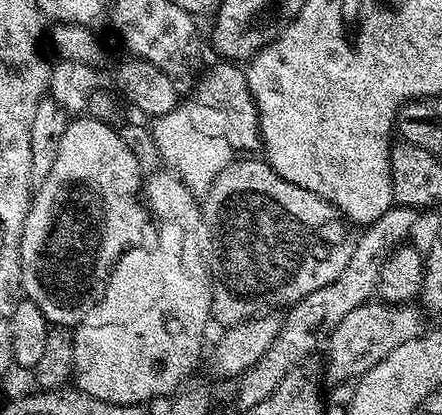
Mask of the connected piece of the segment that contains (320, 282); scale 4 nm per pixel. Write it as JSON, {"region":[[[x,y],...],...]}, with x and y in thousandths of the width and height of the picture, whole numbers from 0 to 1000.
{"region":[[[586,383],[586,388],[532,386],[514,407],[498,412],[498,422],[480,441],[475,458],[464,465],[452,501],[473,588],[475,581],[484,588],[484,610],[493,617],[493,641],[486,636],[480,648],[475,759],[486,776],[493,771],[502,788],[541,783],[543,776],[557,773],[566,764],[579,764],[604,749],[620,749],[638,740],[629,735],[654,740],[670,733],[679,720],[688,720],[688,711],[706,711],[706,701],[724,701],[724,692],[751,682],[760,672],[760,663],[769,663],[769,653],[778,653],[778,634],[787,634],[787,624],[801,602],[796,561],[792,571],[794,545],[785,540],[758,494],[670,441],[652,441],[652,431],[636,427],[618,402],[593,383]]]}

